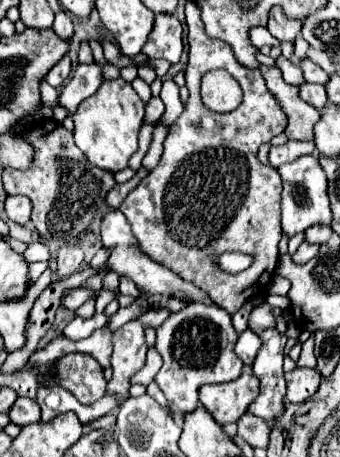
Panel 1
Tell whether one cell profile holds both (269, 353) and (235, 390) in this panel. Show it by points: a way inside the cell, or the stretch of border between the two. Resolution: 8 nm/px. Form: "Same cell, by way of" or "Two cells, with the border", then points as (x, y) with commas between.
Two cells, with the border (247, 412), (248, 407), (256, 400), (256, 397), (259, 395), (259, 382), (257, 380), (257, 377), (254, 374), (251, 374), (250, 370)

